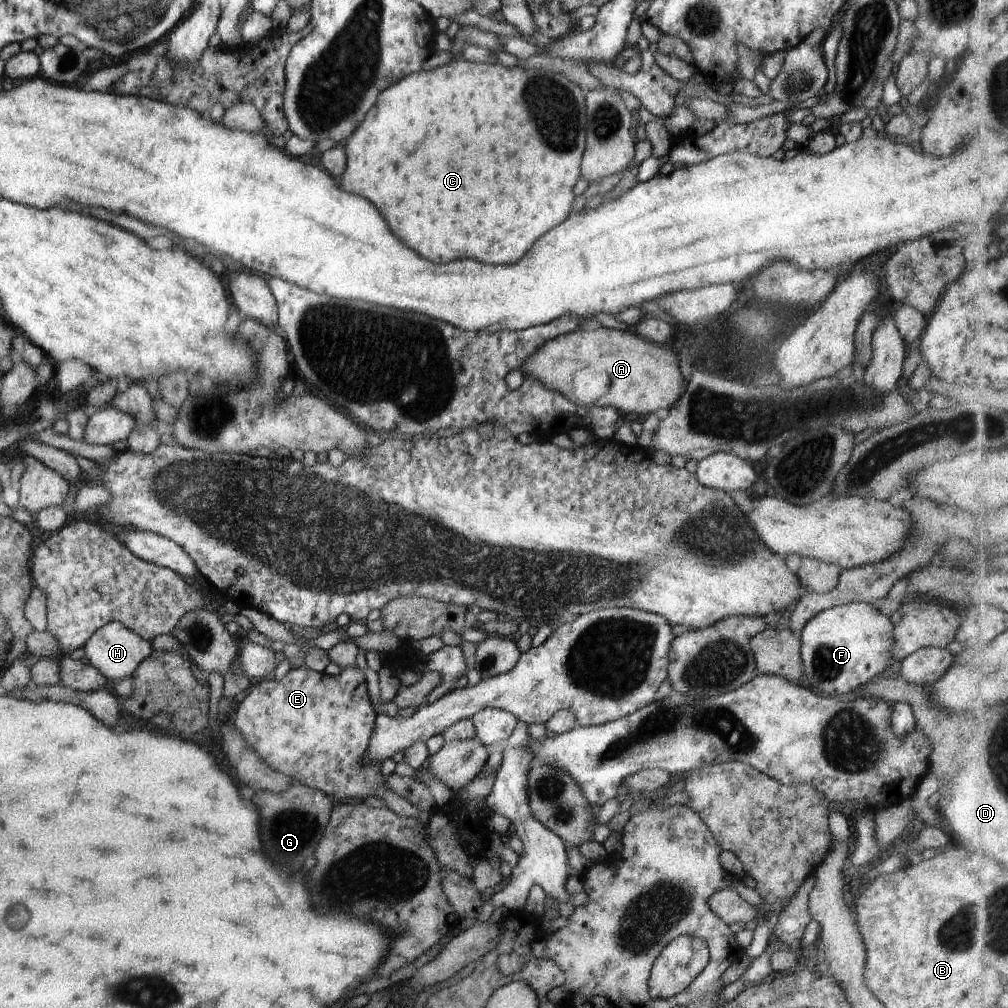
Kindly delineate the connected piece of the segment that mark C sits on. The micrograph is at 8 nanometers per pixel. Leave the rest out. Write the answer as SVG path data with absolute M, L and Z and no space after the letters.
M460 58L440 68L402 78L400 82L386 88L380 98L382 98L380 112L376 102L372 110L366 114L366 120L360 124L360 128L350 136L348 142L343 143L343 148L346 148L348 168L345 168L346 172L342 174L340 184L346 192L370 200L378 208L378 212L386 218L390 230L394 230L394 234L402 238L402 242L406 242L406 246L410 246L422 258L434 264L452 262L456 258L474 258L478 262L490 262L490 264L518 262L544 232L548 232L550 228L558 226L568 218L575 197L572 188L578 176L581 176L580 162L584 154L587 122L584 92L566 76L542 69L526 70L518 66L506 67L500 62L477 63Z

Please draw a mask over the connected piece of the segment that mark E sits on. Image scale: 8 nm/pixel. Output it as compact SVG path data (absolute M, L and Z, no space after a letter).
M300 666L290 669L281 680L253 681L249 690L250 693L242 701L234 716L234 724L244 735L249 747L254 749L257 756L270 768L285 774L294 782L326 793L335 802L343 799L364 800L373 794L384 800L384 806L393 810L399 817L418 819L420 811L416 805L382 787L384 780L380 772L382 763L366 763L363 760L377 713L368 696L365 675L358 666L344 669L335 677Z

